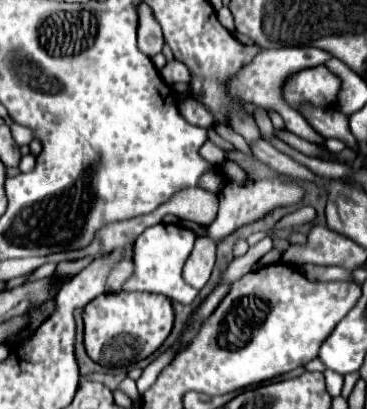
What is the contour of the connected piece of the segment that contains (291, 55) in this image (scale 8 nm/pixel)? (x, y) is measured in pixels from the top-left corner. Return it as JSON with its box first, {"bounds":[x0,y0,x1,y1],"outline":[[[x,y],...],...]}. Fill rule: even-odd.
{"bounds":[229,48,331,144],"outline":[[[279,48],[279,50],[261,50],[255,60],[251,64],[247,64],[231,82],[229,82],[229,88],[233,94],[237,94],[243,102],[253,102],[257,106],[269,106],[269,108],[275,108],[285,124],[287,124],[287,130],[309,140],[309,142],[315,142],[315,144],[323,144],[323,136],[317,134],[307,122],[305,118],[295,112],[281,96],[281,86],[283,82],[287,80],[287,76],[299,72],[299,70],[305,70],[305,68],[313,68],[313,66],[319,66],[319,64],[325,64],[331,56],[319,48]]]}

